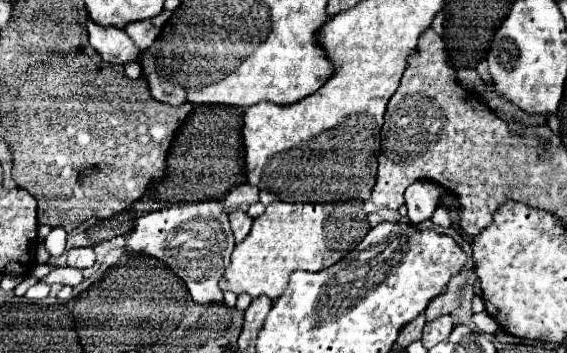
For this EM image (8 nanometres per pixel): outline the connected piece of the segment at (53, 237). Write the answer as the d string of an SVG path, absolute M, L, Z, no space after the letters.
M54 227L48 233L48 237L44 239L44 243L46 243L46 249L52 255L52 259L60 257L66 251L64 249L64 245L66 245L66 231L64 231L64 227Z

